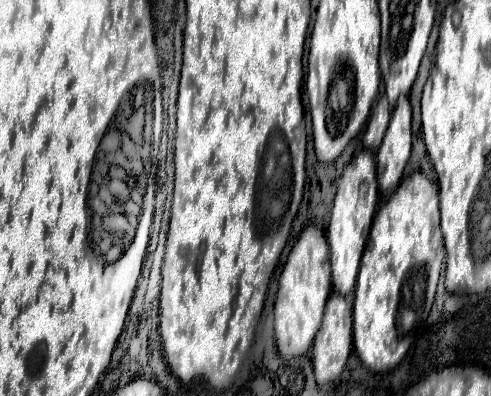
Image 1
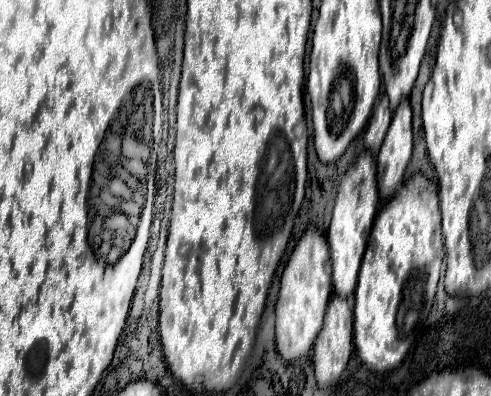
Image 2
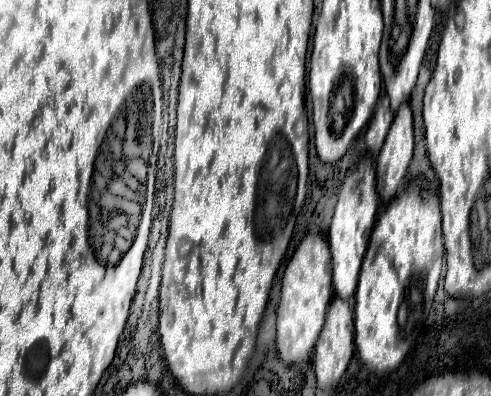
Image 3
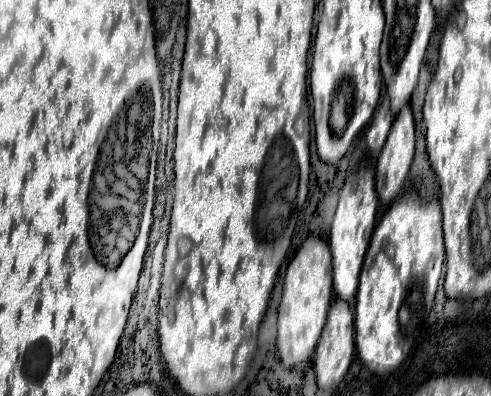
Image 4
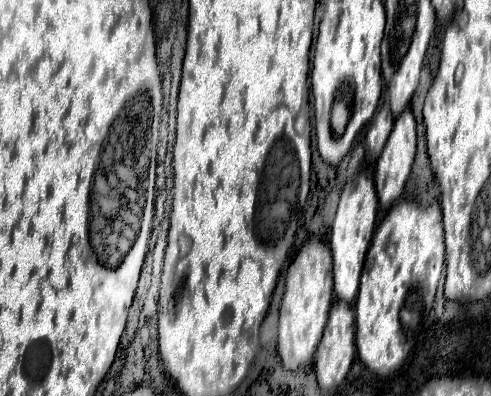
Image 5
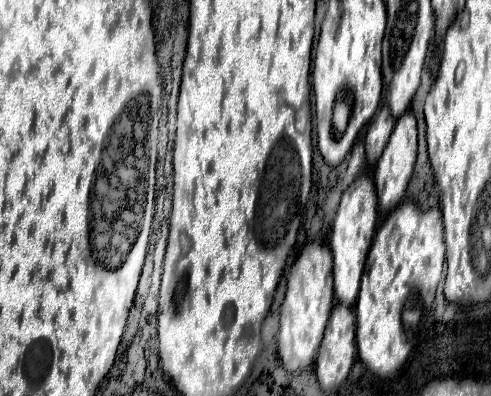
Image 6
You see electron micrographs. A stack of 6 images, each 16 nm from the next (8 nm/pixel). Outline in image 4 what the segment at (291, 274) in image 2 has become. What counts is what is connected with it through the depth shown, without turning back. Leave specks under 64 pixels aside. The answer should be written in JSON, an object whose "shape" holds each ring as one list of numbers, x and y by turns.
{"shape":[[310,234,294,252,286,276,284,276,284,288,282,288,282,300,278,306,278,354,286,368,292,368,296,364,308,362,314,354,316,342,320,338,320,332,326,322,326,312,332,302,332,256,328,244,316,236]]}

